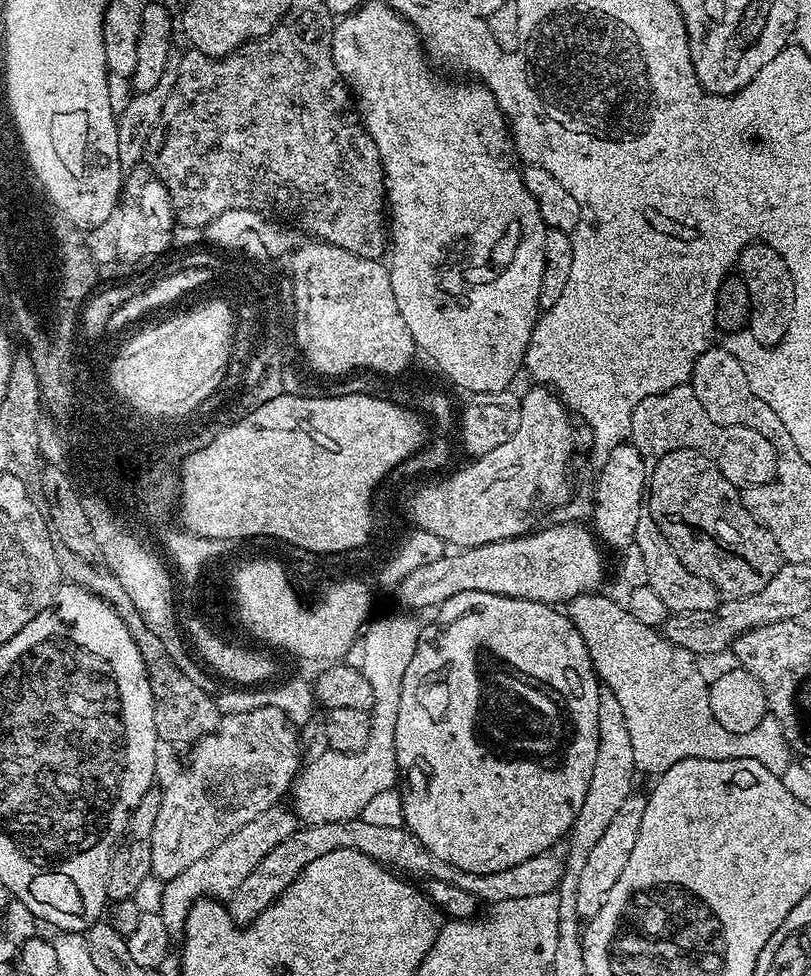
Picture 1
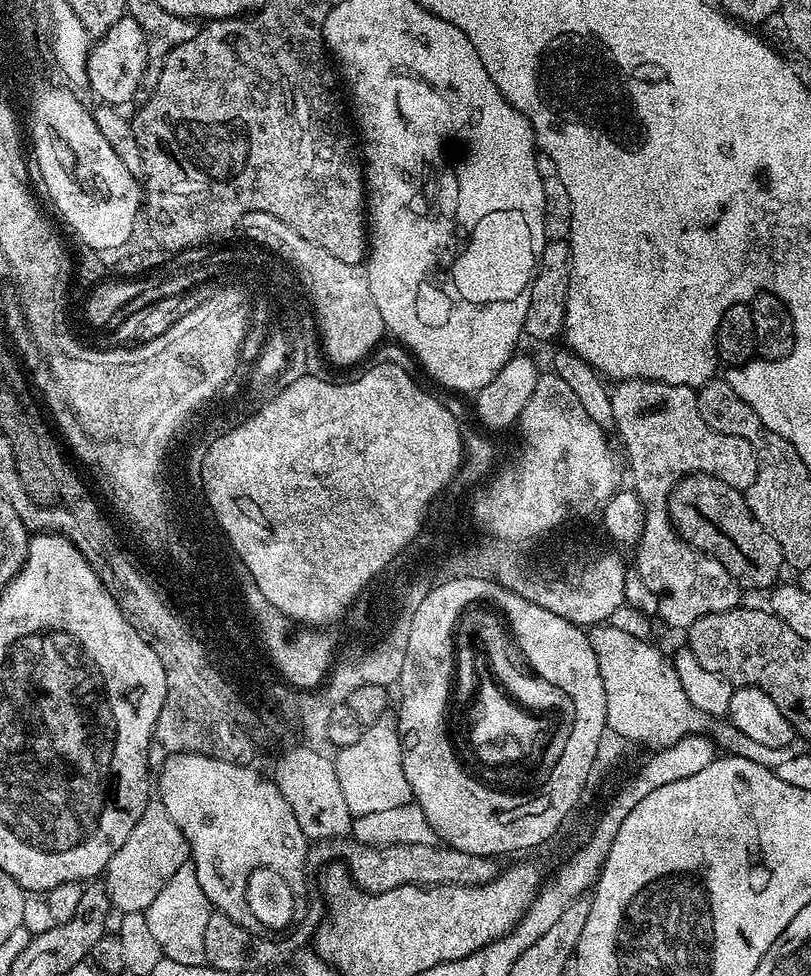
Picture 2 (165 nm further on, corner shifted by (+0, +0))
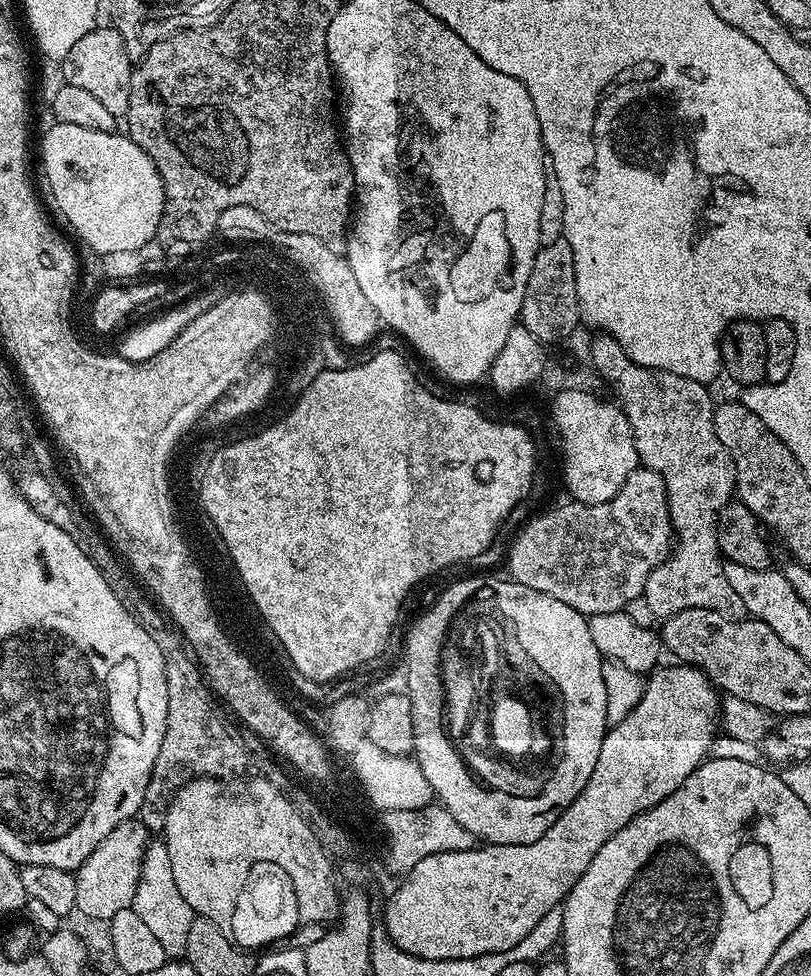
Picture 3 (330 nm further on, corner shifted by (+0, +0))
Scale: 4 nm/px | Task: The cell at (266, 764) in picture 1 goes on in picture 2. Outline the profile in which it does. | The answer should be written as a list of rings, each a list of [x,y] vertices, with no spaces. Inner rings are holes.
[[[159,798],[149,799],[142,818],[130,830],[130,838],[118,846],[114,858],[110,858],[107,868],[102,873],[102,883],[108,900],[117,913],[144,912],[154,898],[158,898],[158,890],[166,886],[178,870],[178,866],[189,863],[188,839],[184,832],[166,814],[166,806]]]

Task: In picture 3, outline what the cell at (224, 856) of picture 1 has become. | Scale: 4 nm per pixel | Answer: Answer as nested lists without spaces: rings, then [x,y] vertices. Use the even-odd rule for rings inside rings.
[[[156,838],[144,849],[144,861],[140,867],[140,877],[136,893],[132,899],[132,909],[142,918],[142,923],[158,938],[162,950],[169,958],[180,958],[186,950],[186,938],[190,935],[190,926],[194,913],[190,902],[182,898],[178,885],[174,882],[174,869],[170,866],[170,854],[163,839]]]

